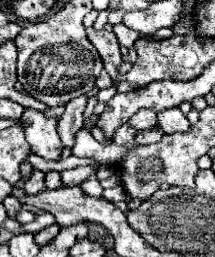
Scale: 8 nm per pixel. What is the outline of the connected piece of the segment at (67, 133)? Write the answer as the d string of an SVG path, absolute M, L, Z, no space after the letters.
M94 86L92 92L82 94L82 96L74 98L74 100L70 100L70 102L66 104L66 112L58 118L58 134L60 134L64 146L68 146L68 148L74 146L76 134L78 134L78 132L82 130L82 126L84 126L82 112L84 112L84 108L86 108L86 102L88 102L90 96L96 96L98 90L100 90L100 88Z

